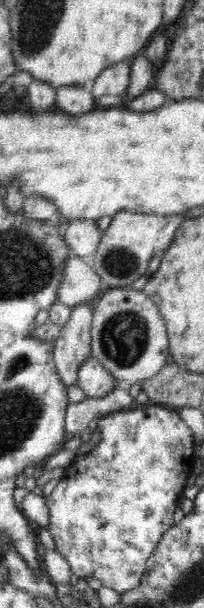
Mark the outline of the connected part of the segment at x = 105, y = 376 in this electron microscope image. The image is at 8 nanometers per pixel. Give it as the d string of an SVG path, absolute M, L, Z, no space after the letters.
M91 356L83 362L78 372L77 384L82 388L87 397L100 398L107 396L120 385L115 382L111 372L99 362L99 359Z

